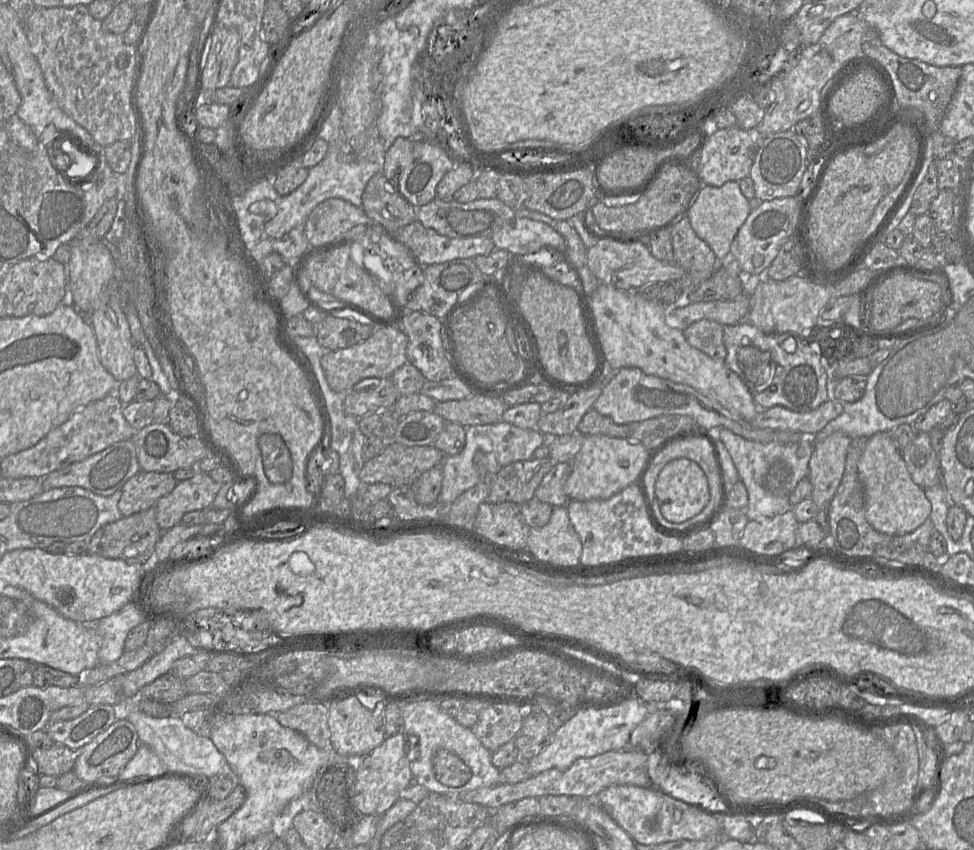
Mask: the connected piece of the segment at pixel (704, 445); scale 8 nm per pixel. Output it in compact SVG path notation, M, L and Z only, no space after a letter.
M703 437L675 441L654 457L645 476L645 485L650 502L653 503L654 486L660 471L668 462L677 458L688 458L694 461L704 472L708 481L710 498L713 496L711 515L719 501L718 475L711 445Z

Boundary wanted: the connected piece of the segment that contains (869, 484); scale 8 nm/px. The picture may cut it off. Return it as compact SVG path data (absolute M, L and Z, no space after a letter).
M879 432L868 439L858 461L858 476L864 493L866 520L876 531L887 535L904 535L929 518L930 501L923 489L912 480L890 433Z

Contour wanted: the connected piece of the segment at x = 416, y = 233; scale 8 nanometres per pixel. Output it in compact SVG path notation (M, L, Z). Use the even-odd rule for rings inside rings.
M418 220L402 227L394 235L421 266L454 259L473 259L496 249L491 237L447 237L424 227Z

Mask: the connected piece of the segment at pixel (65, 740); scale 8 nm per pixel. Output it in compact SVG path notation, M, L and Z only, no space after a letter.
M100 704L90 706L74 719L50 722L46 730L54 743L81 749L115 721L113 705Z

